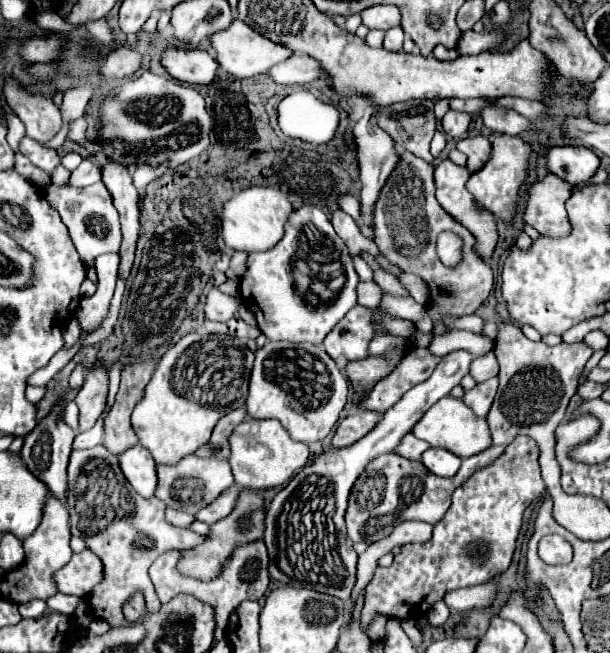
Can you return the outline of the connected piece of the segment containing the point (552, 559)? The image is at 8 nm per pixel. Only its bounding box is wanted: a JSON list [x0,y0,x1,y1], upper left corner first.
[538,535,572,565]

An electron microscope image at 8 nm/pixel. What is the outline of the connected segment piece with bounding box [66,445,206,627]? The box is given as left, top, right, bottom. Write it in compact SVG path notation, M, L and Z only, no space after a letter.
M96 445L96 451L72 451L68 479L70 491L66 507L70 511L72 535L82 537L106 565L106 579L88 595L94 615L98 619L106 619L112 627L130 625L122 617L122 607L136 591L144 595L148 611L158 611L160 601L150 581L148 567L162 551L196 547L206 541L206 535L170 525L164 517L166 505L158 497L146 499L138 495L132 485L126 483L118 457L104 445Z

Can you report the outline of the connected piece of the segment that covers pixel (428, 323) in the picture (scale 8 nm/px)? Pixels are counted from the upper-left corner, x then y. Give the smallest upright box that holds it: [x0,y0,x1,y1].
[380,295,432,333]

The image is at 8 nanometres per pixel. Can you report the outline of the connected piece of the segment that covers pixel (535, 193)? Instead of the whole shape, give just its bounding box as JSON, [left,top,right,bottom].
[524,175,575,239]

